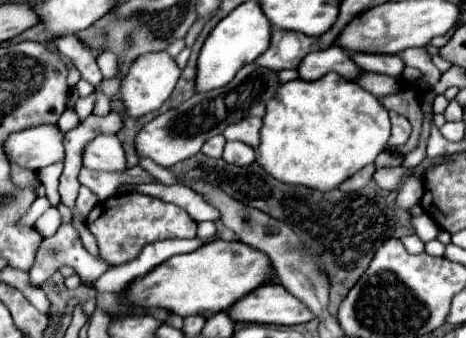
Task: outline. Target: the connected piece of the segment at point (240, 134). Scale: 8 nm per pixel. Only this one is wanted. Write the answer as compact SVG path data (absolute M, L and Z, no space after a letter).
M243 118L235 124L229 124L223 132L223 136L227 140L241 140L251 144L253 148L257 148L259 142L259 130L261 130L261 118Z

